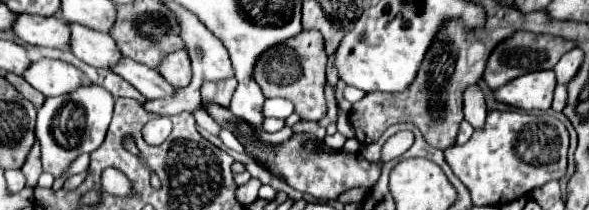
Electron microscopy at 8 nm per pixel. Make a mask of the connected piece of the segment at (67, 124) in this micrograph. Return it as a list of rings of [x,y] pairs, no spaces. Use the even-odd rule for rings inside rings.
[[[95,84],[81,86],[73,94],[47,98],[41,110],[37,112],[37,128],[35,134],[41,142],[41,164],[43,172],[49,172],[55,180],[59,180],[69,164],[83,152],[97,150],[107,134],[107,126],[113,114],[113,96]]]

